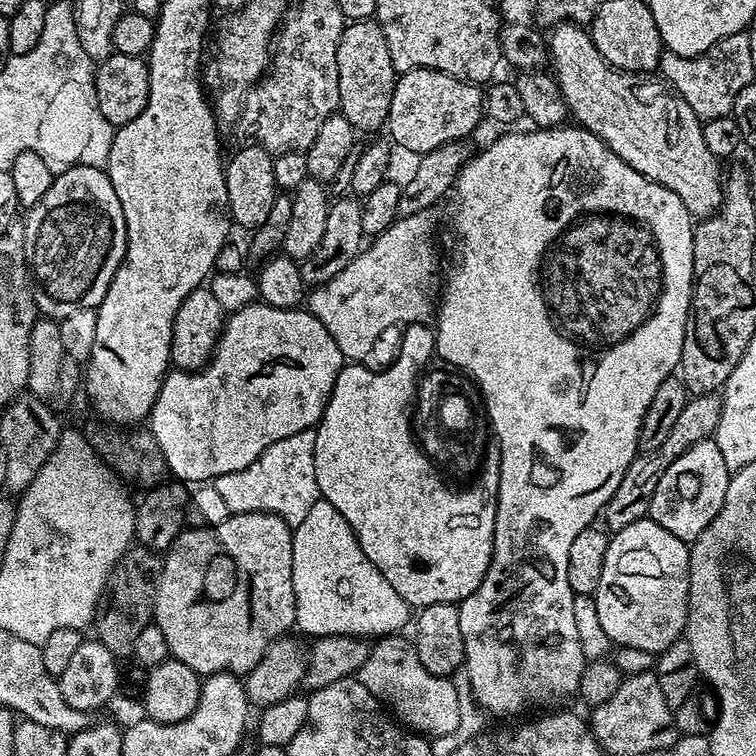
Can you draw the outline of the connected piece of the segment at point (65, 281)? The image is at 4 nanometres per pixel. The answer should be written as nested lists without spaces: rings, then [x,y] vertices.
[[[81,164],[68,168],[53,179],[50,190],[42,194],[42,202],[27,209],[26,216],[28,220],[23,221],[24,248],[37,309],[45,317],[59,322],[66,314],[74,314],[74,310],[99,308],[126,254],[126,218],[107,171]]]

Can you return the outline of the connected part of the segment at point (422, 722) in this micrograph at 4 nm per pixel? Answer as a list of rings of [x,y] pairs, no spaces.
[[[400,634],[382,636],[369,647],[366,662],[362,662],[358,673],[362,686],[387,705],[401,725],[415,733],[435,738],[454,732],[459,724],[458,690],[449,677],[430,674],[430,670],[418,662],[415,643],[402,637]]]

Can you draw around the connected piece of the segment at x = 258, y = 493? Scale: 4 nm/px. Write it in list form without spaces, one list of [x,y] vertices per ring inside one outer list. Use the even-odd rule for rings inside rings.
[[[311,428],[298,434],[290,434],[290,438],[282,438],[282,442],[274,442],[246,470],[234,470],[234,474],[222,474],[216,481],[218,495],[226,502],[229,513],[269,512],[282,518],[292,528],[306,518],[310,506],[321,499],[318,482],[314,478],[314,442],[316,433]]]

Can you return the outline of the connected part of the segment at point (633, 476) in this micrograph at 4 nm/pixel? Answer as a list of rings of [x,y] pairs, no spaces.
[[[716,394],[692,396],[686,410],[682,410],[682,415],[677,418],[675,425],[670,429],[670,435],[663,440],[662,446],[658,446],[658,450],[641,455],[632,461],[622,482],[618,482],[618,490],[614,490],[614,498],[610,498],[610,502],[606,502],[602,513],[603,527],[609,533],[620,532],[626,526],[648,516],[650,502],[654,498],[654,490],[658,490],[660,475],[668,469],[670,462],[674,462],[674,458],[686,454],[686,450],[690,450],[690,446],[715,437],[718,418],[722,418],[723,405],[723,399]]]

